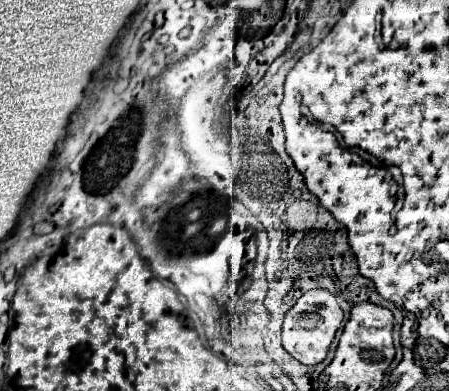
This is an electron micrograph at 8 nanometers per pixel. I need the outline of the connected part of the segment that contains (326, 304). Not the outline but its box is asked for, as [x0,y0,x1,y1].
[283,290,343,366]

